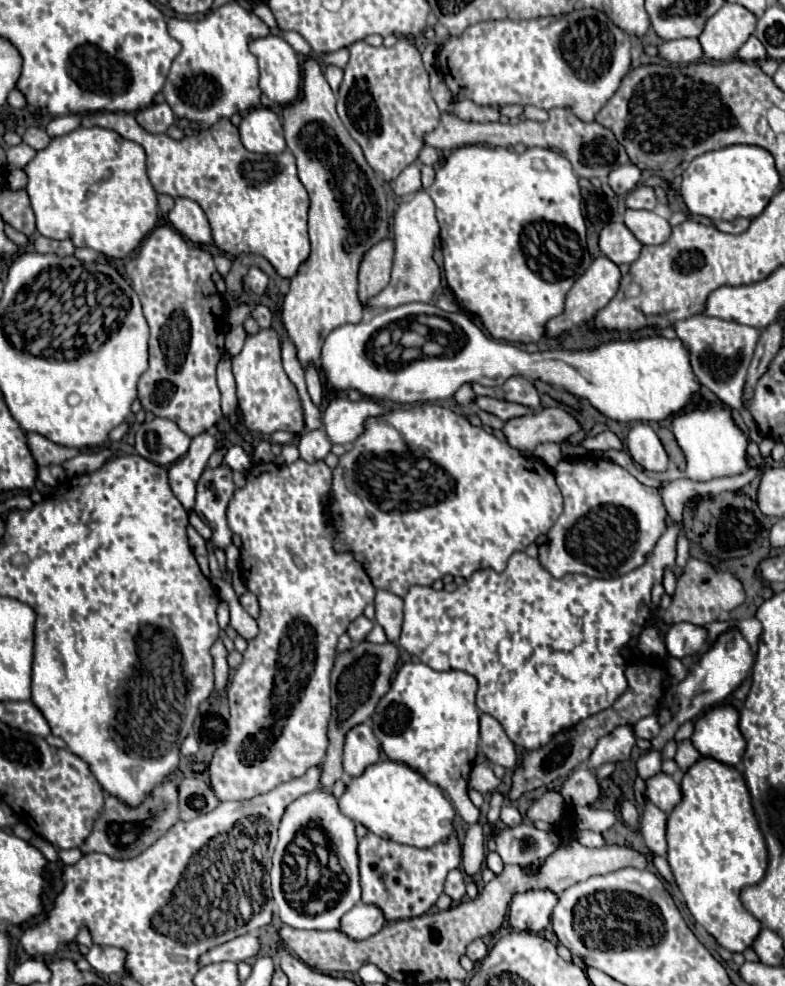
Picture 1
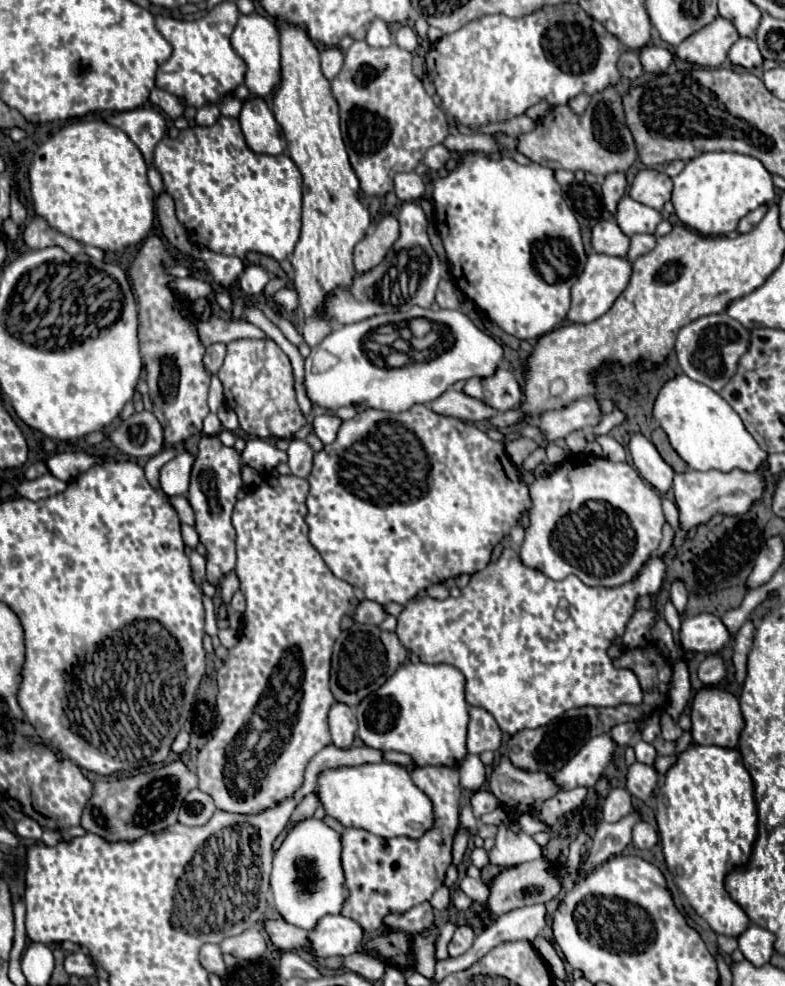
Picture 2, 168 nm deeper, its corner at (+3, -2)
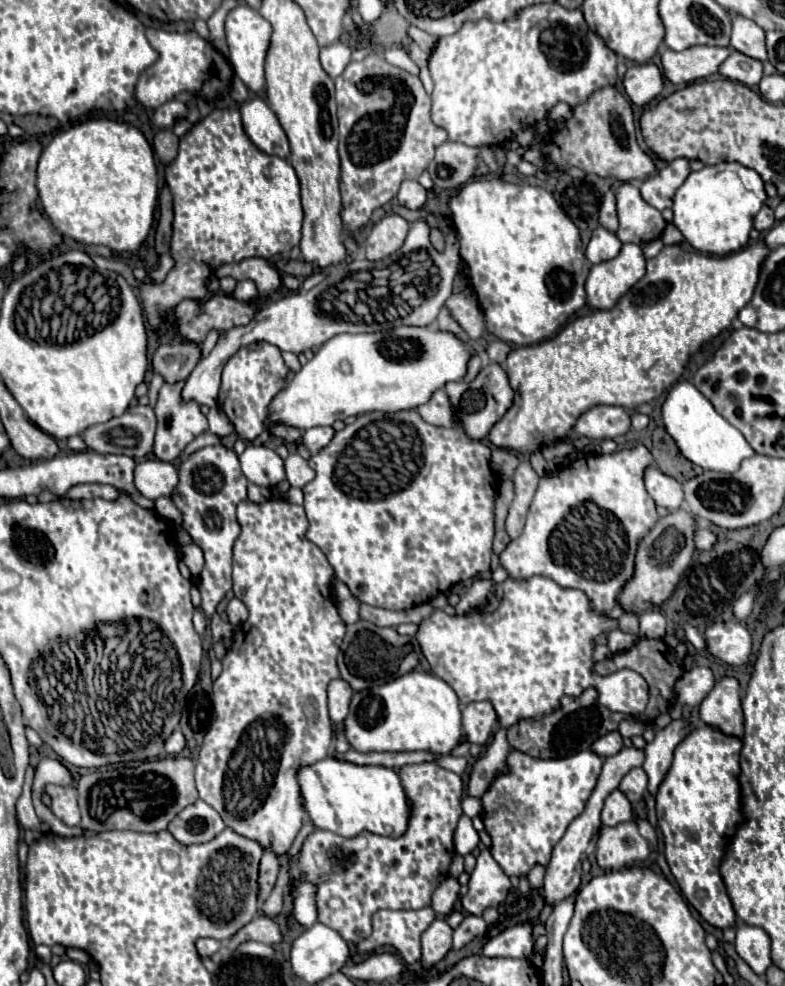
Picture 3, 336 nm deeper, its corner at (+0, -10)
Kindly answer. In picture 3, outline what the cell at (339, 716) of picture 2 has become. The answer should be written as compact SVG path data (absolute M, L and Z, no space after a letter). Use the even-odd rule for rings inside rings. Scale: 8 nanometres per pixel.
M332 680L328 686L328 708L330 708L330 720L334 724L334 738L344 736L342 732L342 720L346 720L346 712L350 706L352 688L344 680Z

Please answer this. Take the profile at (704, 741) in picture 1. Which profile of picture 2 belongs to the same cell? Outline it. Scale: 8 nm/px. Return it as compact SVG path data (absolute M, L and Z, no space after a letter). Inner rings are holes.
M707 686L701 688L691 706L691 734L695 744L713 744L713 746L723 746L723 748L735 748L739 742L739 732L743 730L743 716L739 712L739 700L717 686Z

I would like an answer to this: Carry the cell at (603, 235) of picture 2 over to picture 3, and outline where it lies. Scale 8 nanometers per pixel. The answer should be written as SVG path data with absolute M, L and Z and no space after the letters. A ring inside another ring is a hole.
M600 226L592 232L590 244L586 248L586 258L592 264L598 264L598 262L604 262L604 260L612 260L614 256L618 256L620 250L622 250L622 242L618 240L618 236Z

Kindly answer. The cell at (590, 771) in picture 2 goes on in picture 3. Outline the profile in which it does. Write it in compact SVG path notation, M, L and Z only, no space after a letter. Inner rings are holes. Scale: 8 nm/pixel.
M584 750L560 760L536 760L522 752L508 754L510 774L498 776L482 796L484 826L492 838L492 856L508 876L528 874L534 864L548 864L554 844L562 838L568 824L582 814L604 758Z

